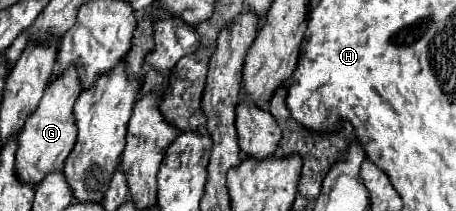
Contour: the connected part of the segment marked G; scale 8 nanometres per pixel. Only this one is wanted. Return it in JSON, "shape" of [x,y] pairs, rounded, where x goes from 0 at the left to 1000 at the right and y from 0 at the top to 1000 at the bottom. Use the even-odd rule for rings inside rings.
{"shape":[[[145,327],[127,384],[105,393],[83,517],[57,564],[57,592],[39,640],[35,820],[48,858],[83,877],[105,820],[136,801],[171,640],[171,602],[162,602],[162,479],[175,441],[180,422],[171,422],[171,346],[162,346],[162,327]]]}

